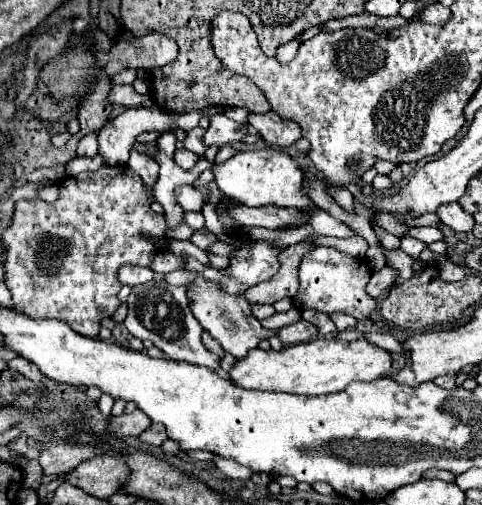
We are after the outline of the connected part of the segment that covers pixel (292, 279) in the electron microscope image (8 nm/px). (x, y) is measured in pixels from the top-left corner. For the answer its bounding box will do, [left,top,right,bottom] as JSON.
[245,240,315,304]

